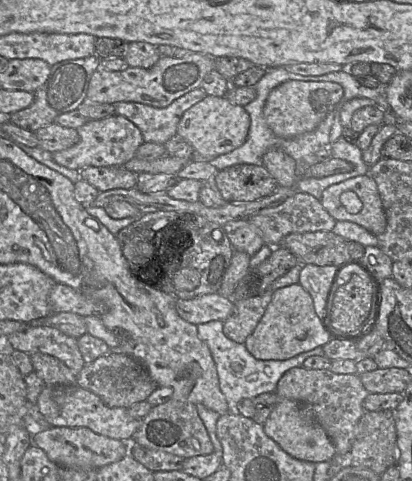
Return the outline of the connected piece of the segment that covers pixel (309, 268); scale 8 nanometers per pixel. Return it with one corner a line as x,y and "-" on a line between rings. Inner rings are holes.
302,264
299,283
311,295
320,319
327,309
328,294
336,272
335,266

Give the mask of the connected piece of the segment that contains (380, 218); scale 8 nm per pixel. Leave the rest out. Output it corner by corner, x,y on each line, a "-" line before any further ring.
370,174
356,176
327,187
321,204
336,221
350,221
378,236
386,230
387,219
378,186

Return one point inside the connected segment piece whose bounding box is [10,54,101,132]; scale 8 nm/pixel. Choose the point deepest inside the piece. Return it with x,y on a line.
66,88

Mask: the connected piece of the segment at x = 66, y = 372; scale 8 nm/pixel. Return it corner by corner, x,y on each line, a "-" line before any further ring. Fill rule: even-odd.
43,353
30,355
35,373
46,386
76,385
77,374
61,360

